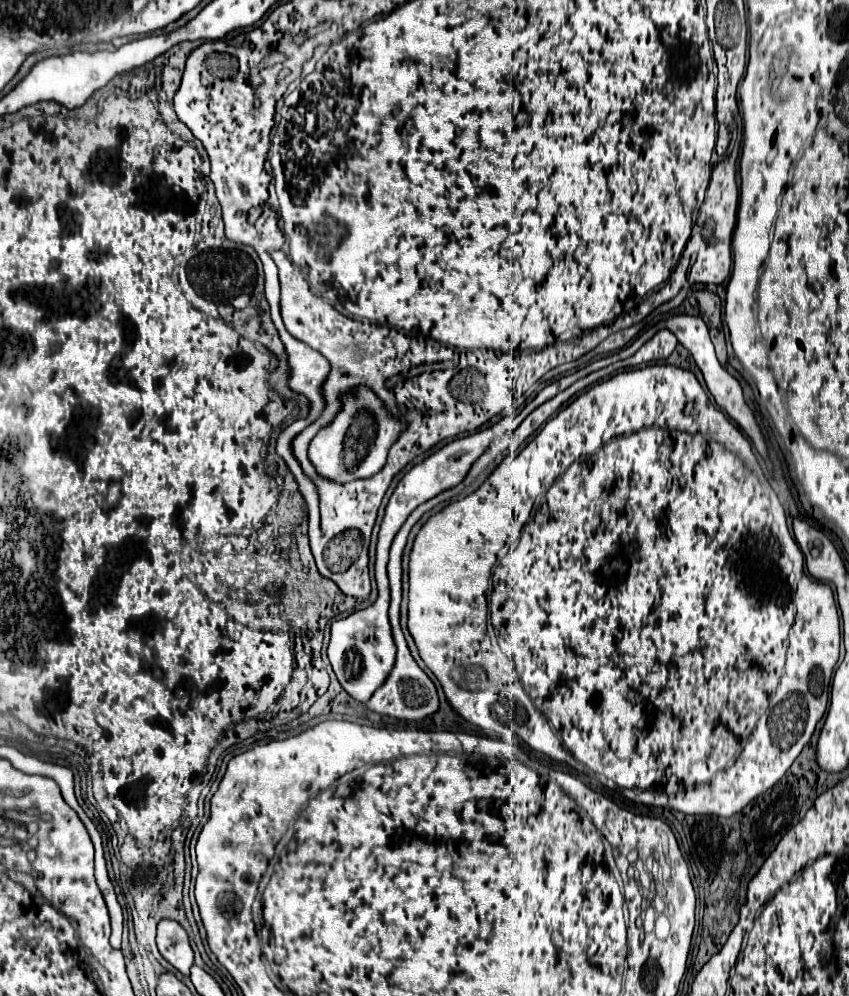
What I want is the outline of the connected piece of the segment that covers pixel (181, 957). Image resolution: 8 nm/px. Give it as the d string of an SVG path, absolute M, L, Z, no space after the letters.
M163 919L157 927L157 947L159 953L183 975L189 975L193 965L193 951L189 945L187 931L171 919Z

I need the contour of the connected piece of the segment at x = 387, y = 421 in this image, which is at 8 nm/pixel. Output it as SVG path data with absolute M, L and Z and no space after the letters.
M357 385L341 393L341 409L329 425L325 425L309 443L309 459L317 473L335 483L351 483L355 479L369 479L385 467L387 453L395 439L403 433L407 423L391 413L385 403L367 385Z

